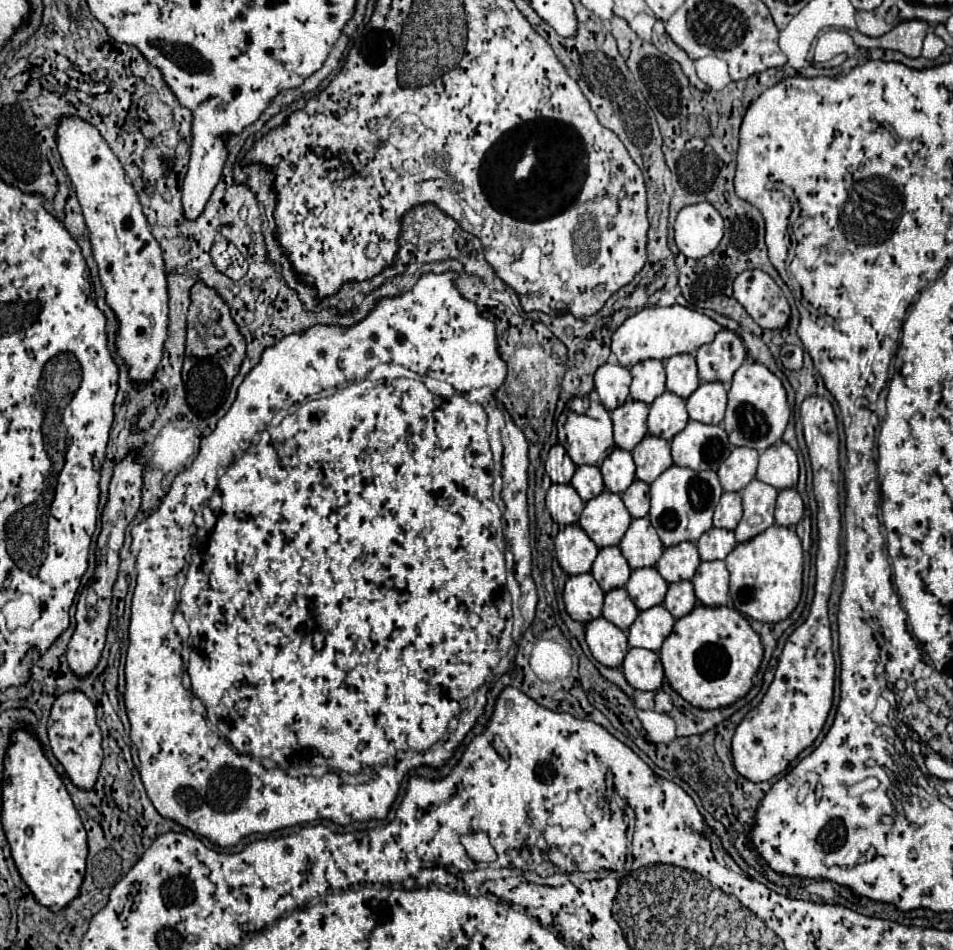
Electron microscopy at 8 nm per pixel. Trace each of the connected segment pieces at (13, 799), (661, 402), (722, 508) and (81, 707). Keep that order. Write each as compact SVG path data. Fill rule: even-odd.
M21 729L15 731L11 739L13 743L7 751L5 771L3 771L3 815L1 815L3 831L11 845L13 861L21 873L21 879L25 881L25 885L29 885L33 897L37 897L37 903L53 911L65 909L69 901L77 899L77 893L85 877L87 833L63 781L59 779L59 775L43 755L39 741L29 731L21 731Z
M665 391L661 397L657 397L651 403L651 411L647 419L649 435L671 441L677 433L681 433L681 429L685 429L687 423L689 417L687 417L685 401L681 397Z
M723 493L719 505L715 507L713 527L721 527L721 529L733 531L737 527L737 523L741 521L741 517L743 517L741 495L739 493Z
M69 691L69 693L59 695L57 701L53 703L53 709L47 721L47 733L49 733L51 751L57 757L57 761L63 765L73 785L83 791L91 791L95 787L101 761L103 761L101 729L95 723L93 703L79 691Z

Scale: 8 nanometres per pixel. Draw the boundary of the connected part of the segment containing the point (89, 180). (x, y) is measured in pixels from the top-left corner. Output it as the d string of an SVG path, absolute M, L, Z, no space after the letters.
M63 119L57 131L57 139L59 139L59 153L63 159L63 165L77 191L77 199L85 215L93 257L99 265L99 277L107 291L107 305L119 317L121 327L117 335L117 351L131 367L129 377L133 381L145 383L153 377L161 361L161 355L163 355L163 341L167 339L167 279L165 279L161 247L151 235L151 229L149 229L147 217L143 215L137 191L125 177L123 165L113 155L113 151L109 149L105 139L99 135L99 131L81 119Z

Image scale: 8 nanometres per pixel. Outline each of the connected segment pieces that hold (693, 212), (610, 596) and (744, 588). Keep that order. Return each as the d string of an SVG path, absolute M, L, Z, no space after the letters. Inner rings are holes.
M711 203L683 207L675 219L675 243L689 259L707 257L723 237L723 219Z
M623 587L605 593L603 617L609 623L617 625L621 631L627 631L629 625L633 625L633 621L637 619L637 613L639 613L639 609L633 605L633 601L629 599L629 595Z
M773 525L759 533L749 543L737 545L725 559L731 573L729 597L733 607L761 623L785 621L801 599L801 577L803 577L803 555L801 539L795 529Z

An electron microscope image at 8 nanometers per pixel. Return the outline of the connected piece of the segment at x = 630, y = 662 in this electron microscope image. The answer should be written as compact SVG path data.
M637 647L629 649L623 663L623 675L631 687L641 691L659 689L665 679L659 655L647 649L637 649Z

